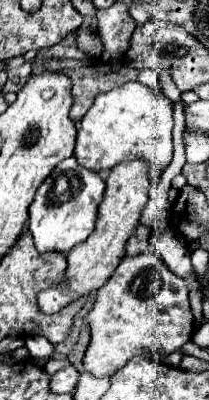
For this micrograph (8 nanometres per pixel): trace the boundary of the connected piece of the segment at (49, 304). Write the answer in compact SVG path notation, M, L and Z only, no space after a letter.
M139 160L125 162L115 166L115 170L107 174L105 184L107 188L103 194L103 202L99 204L97 220L95 220L95 228L91 236L79 246L75 246L71 252L67 252L67 270L61 284L37 294L37 308L43 314L55 314L63 306L69 306L71 302L75 302L77 298L89 296L95 290L99 290L111 278L111 274L115 272L115 266L119 266L121 258L125 256L127 238L131 236L131 230L135 230L135 226L139 224L143 208L149 202L153 174L147 162L139 162Z

